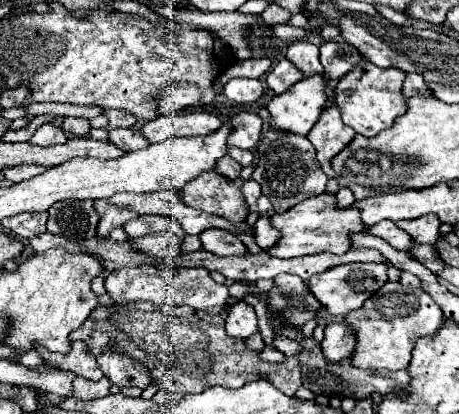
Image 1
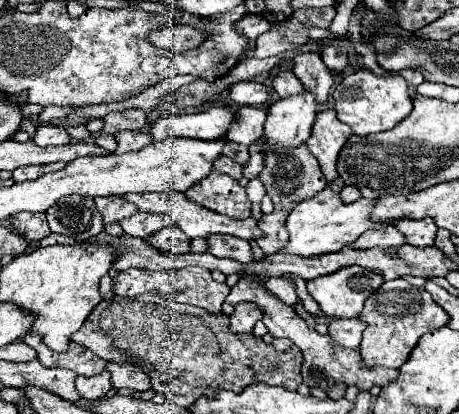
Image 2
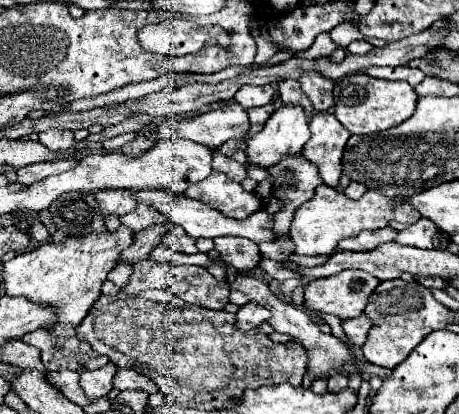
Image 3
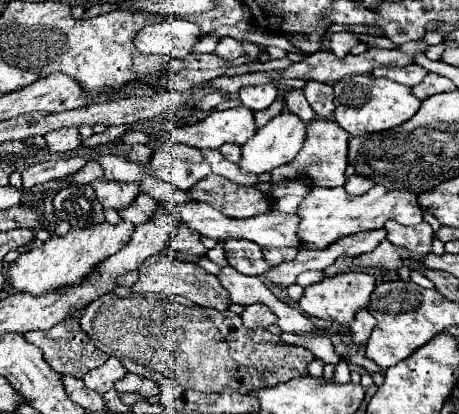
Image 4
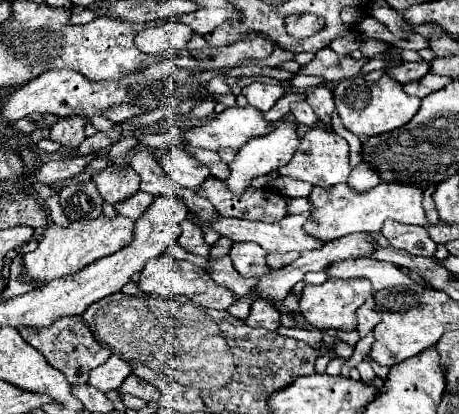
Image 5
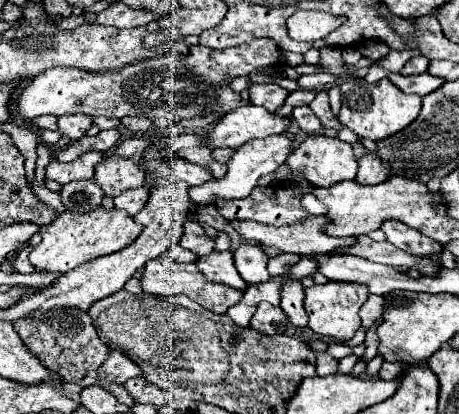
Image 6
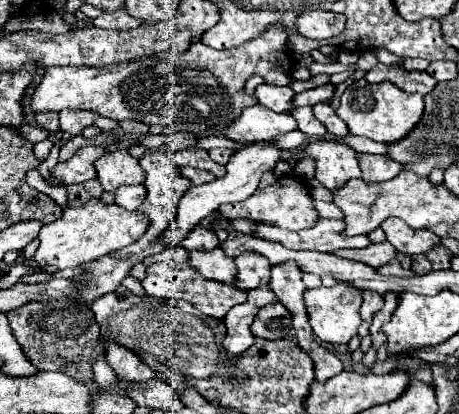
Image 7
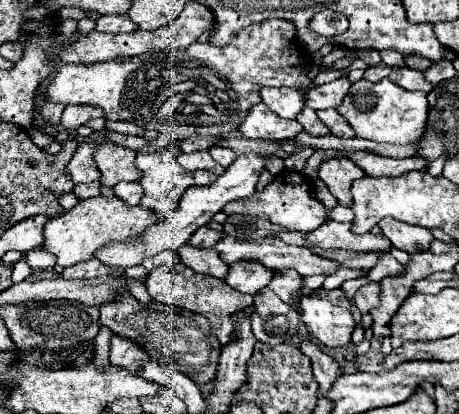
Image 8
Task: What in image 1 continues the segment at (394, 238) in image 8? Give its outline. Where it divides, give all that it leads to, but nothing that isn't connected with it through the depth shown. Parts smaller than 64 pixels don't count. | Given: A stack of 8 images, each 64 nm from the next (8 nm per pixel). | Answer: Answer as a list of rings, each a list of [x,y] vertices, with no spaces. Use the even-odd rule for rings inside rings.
[[[420,216],[416,220],[400,220],[396,222],[398,228],[408,232],[416,244],[436,244],[440,238],[440,220],[436,216]]]

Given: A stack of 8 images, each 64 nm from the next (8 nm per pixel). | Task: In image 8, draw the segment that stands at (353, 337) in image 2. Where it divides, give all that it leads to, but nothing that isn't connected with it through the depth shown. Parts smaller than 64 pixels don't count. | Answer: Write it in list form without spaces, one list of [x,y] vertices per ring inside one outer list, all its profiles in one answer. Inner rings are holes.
[[[368,282],[358,288],[354,294],[354,304],[360,310],[360,314],[368,314],[370,308],[376,308],[380,302],[380,284],[378,282]]]

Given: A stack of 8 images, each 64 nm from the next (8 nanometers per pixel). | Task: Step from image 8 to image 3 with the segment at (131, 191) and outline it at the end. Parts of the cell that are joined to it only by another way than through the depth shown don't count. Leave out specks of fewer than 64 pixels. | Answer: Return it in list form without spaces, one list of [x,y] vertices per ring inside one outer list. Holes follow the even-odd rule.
[[[138,204],[130,214],[126,216],[120,216],[120,222],[124,226],[128,226],[132,230],[132,234],[138,234],[142,232],[144,228],[150,228],[150,226],[156,226],[160,222],[166,222],[168,216],[164,216],[162,212],[154,212],[150,206],[146,208],[144,204]]]

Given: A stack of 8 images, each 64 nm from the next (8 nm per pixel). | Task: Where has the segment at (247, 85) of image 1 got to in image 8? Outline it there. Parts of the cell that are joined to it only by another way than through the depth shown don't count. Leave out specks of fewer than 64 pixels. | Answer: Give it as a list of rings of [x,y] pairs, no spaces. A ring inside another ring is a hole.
[[[260,88],[262,102],[282,118],[296,118],[304,108],[304,94],[296,88]]]

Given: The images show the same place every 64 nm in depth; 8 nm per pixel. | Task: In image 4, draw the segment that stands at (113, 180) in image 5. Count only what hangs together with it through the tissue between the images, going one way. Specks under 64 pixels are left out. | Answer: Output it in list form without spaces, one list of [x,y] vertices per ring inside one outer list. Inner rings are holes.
[[[94,180],[92,188],[104,210],[108,208],[124,210],[136,200],[140,192],[136,184],[118,184],[118,182],[106,182],[106,180]]]

